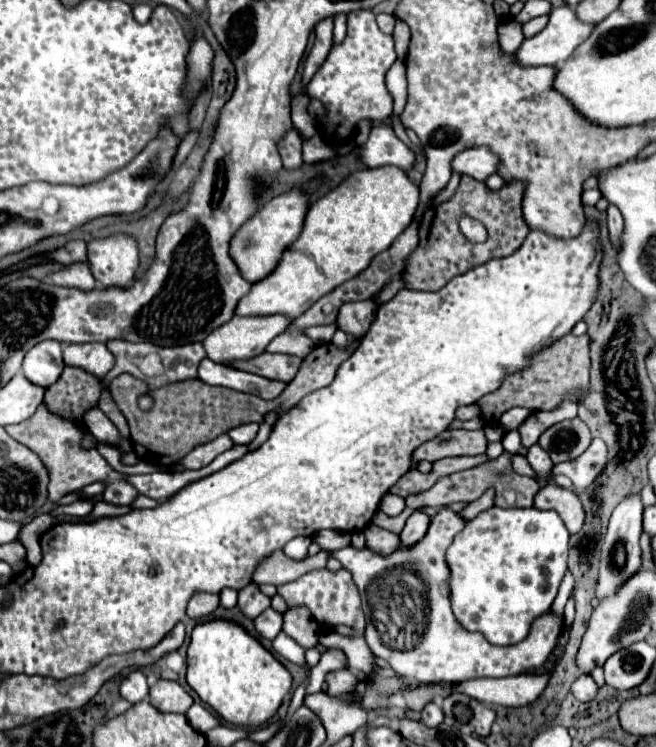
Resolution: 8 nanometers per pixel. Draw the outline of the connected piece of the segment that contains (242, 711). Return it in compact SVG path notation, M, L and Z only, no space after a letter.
M227 620L197 624L187 648L187 684L225 722L235 726L263 726L269 722L285 694L291 690L291 674L241 626Z

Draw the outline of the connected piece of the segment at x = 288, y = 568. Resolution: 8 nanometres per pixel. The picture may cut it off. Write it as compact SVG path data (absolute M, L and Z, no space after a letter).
M281 550L269 554L265 560L261 560L253 572L253 582L257 584L275 584L281 586L285 582L293 582L299 576L303 576L305 572L317 570L317 568L325 568L329 554L327 552L319 552L317 556L309 556L301 562L289 560Z

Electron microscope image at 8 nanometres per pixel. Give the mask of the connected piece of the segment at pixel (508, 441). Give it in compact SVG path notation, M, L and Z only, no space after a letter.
M511 430L511 432L505 432L503 436L503 446L509 454L519 454L519 456L525 456L527 454L527 448L521 446L521 438L519 438L519 432L517 430Z

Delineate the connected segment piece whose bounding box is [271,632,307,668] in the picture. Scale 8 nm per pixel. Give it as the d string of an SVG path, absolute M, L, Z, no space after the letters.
M281 632L281 634L273 640L271 646L273 646L273 650L275 650L279 656L283 656L283 658L287 658L287 660L303 666L303 668L307 668L307 664L305 664L305 648L301 648L301 646L299 646L293 638L289 638L285 632Z

